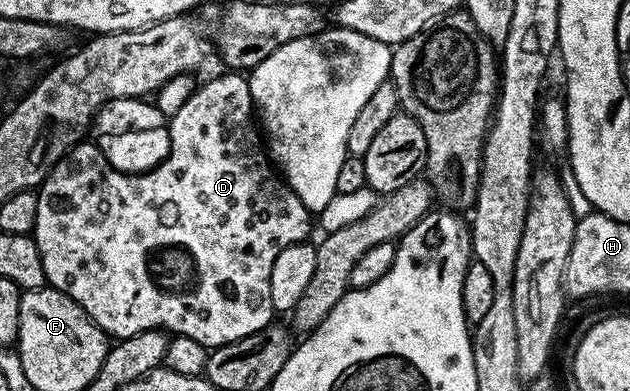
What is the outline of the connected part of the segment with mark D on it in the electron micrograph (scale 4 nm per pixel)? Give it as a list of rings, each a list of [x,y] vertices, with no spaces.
[[[225,73],[219,78],[212,79],[211,82],[204,83],[203,86],[201,83],[195,89],[194,95],[184,100],[184,104],[175,114],[169,115],[170,154],[155,170],[149,170],[146,174],[120,172],[112,168],[112,164],[101,149],[97,150],[90,140],[86,140],[68,151],[66,157],[60,159],[50,169],[50,174],[42,185],[37,187],[36,224],[32,237],[42,257],[47,283],[61,294],[69,296],[111,339],[121,340],[136,336],[140,332],[165,330],[167,335],[192,336],[192,340],[200,340],[202,346],[213,348],[235,342],[244,336],[252,336],[275,321],[276,311],[272,304],[270,287],[272,264],[276,264],[276,256],[280,256],[284,248],[307,241],[311,237],[309,234],[312,214],[279,177],[268,157],[267,147],[260,137],[260,130],[255,122],[256,107],[250,101],[249,81],[241,73]]]

